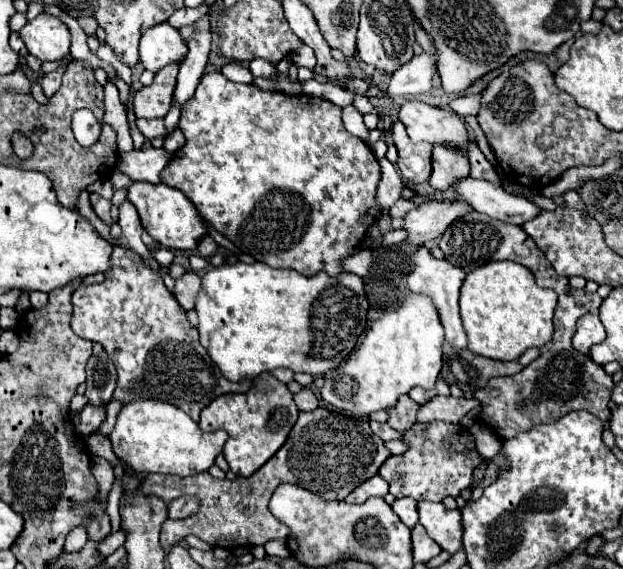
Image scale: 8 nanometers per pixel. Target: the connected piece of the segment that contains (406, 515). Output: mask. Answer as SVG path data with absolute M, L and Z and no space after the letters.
M409 497L395 499L393 511L399 515L399 519L401 519L409 529L415 527L417 521L419 521L419 515L417 515L417 501L415 501L415 499L409 499Z

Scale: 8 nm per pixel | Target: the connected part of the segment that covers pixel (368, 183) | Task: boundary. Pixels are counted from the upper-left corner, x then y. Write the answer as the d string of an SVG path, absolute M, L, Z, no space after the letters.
M211 71L201 77L201 83L197 85L193 99L189 99L189 103L185 103L185 107L181 109L179 129L185 133L187 143L177 153L173 153L171 161L161 171L161 181L167 183L169 187L181 189L215 231L225 235L243 253L255 257L255 261L261 261L265 265L279 267L279 269L295 269L301 275L315 275L319 271L325 271L329 275L339 275L343 273L343 259L353 255L359 243L367 237L369 227L381 217L381 207L377 207L377 201L375 201L375 189L381 179L379 163L367 143L363 143L359 137L353 137L351 133L345 131L341 121L341 109L321 97L311 97L311 95L291 97L279 91L261 91L255 85L233 83L225 79L219 71Z

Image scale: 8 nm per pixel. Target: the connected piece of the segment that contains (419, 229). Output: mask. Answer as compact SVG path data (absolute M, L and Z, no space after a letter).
M427 201L421 203L417 209L405 215L405 231L409 233L411 245L423 245L431 239L443 235L443 231L463 215L473 211L467 203L451 201Z

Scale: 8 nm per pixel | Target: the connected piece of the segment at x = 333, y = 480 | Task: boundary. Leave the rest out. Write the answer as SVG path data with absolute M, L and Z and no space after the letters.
M315 409L311 413L299 413L299 419L295 423L295 427L291 429L285 445L251 477L237 477L235 481L229 479L213 479L207 471L205 473L197 473L193 477L177 477L177 475L147 475L141 491L143 493L153 493L157 497L161 497L165 503L171 503L175 497L181 495L197 495L201 499L201 509L197 515L187 517L185 521L165 521L163 529L161 529L161 547L165 551L169 551L169 547L181 543L187 535L197 535L199 539L203 539L205 543L209 543L211 547L225 547L227 551L233 551L235 547L251 547L251 545L265 545L271 539L287 539L289 528L277 520L269 511L269 499L273 495L273 491L277 489L277 485L281 483L295 483L311 493L317 495L325 495L325 499L339 499L343 501L355 487L359 487L363 481L371 479L373 475L377 475L379 467L383 465L383 461L389 457L391 453L385 449L383 441L371 431L369 421L367 419L353 419L353 417L345 417L341 413L329 411L329 409Z

